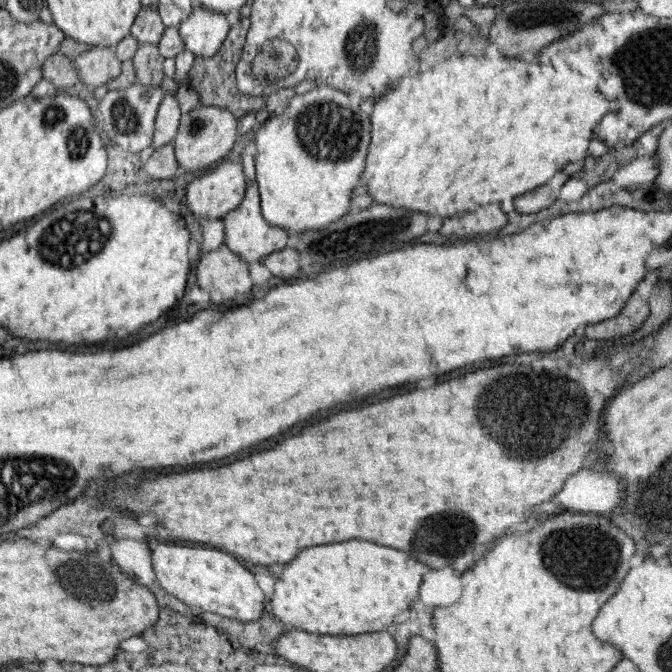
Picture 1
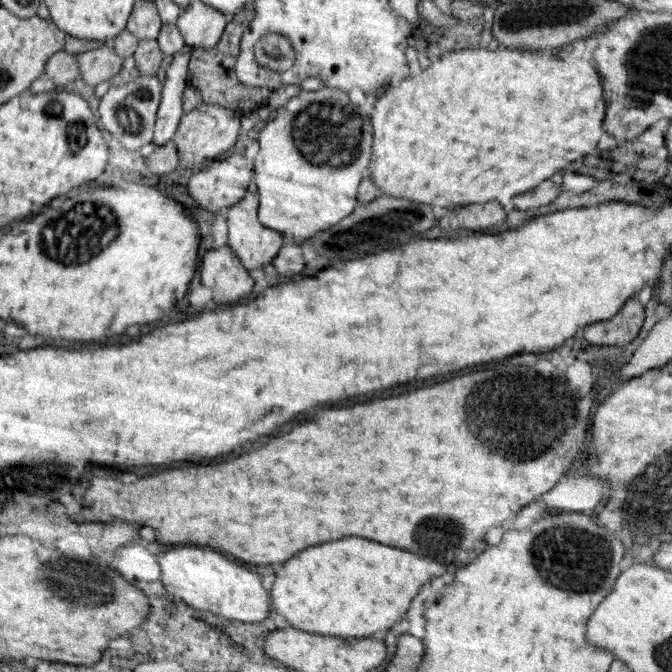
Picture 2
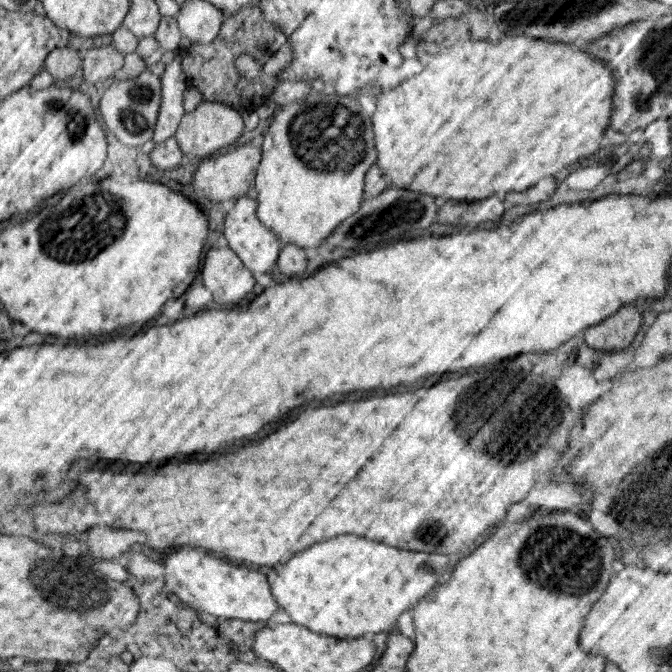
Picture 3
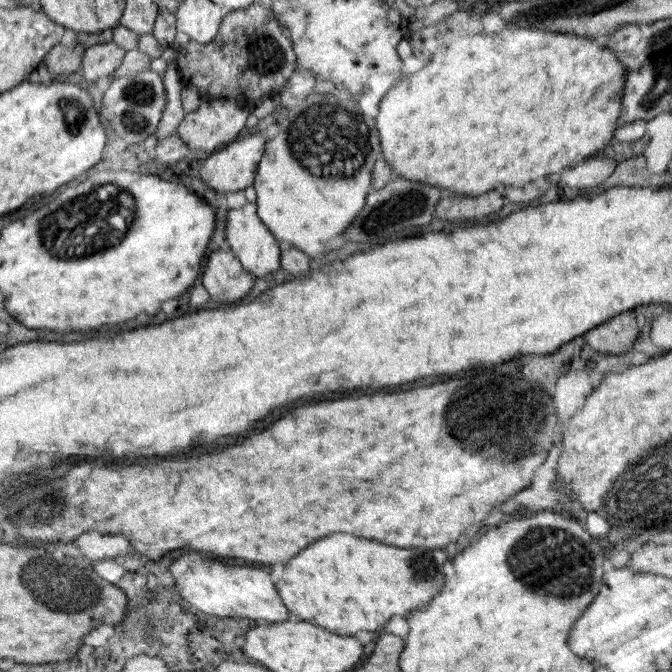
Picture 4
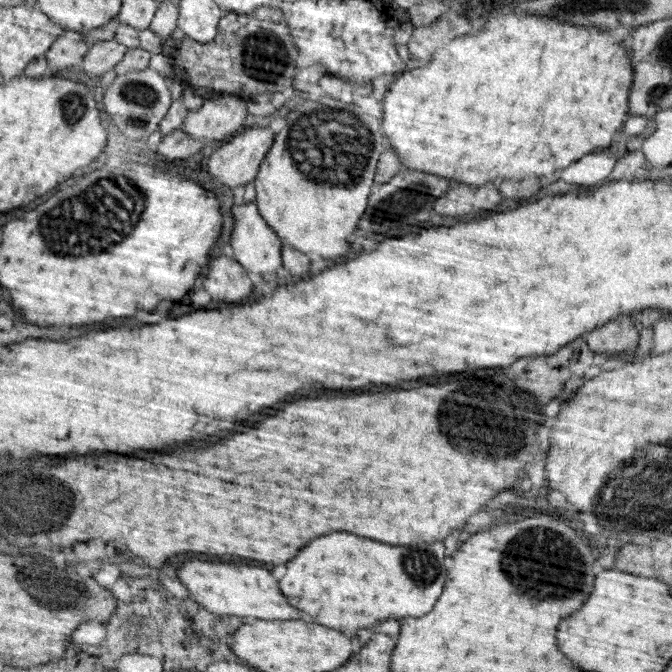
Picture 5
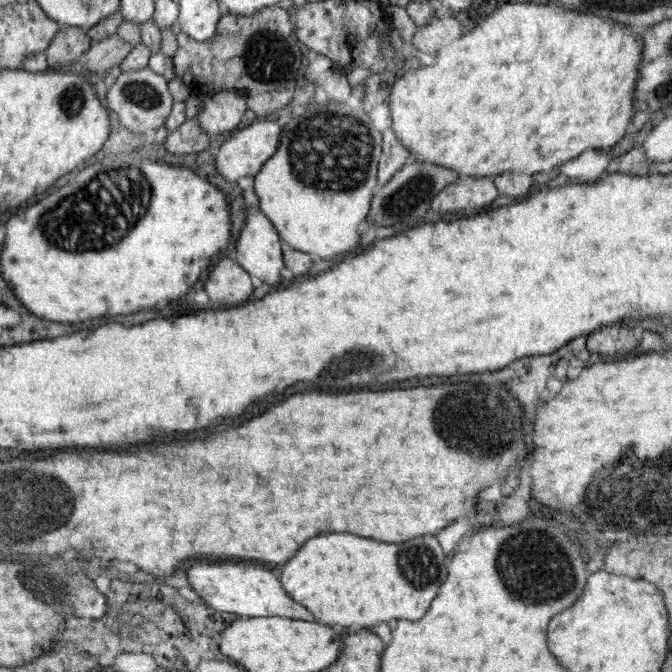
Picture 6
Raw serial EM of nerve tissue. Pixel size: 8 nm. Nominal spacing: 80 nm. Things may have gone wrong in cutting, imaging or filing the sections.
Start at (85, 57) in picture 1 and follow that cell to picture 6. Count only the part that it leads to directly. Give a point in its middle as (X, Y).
(110, 53)

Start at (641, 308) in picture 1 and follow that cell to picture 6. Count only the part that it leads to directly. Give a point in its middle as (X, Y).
(606, 340)

